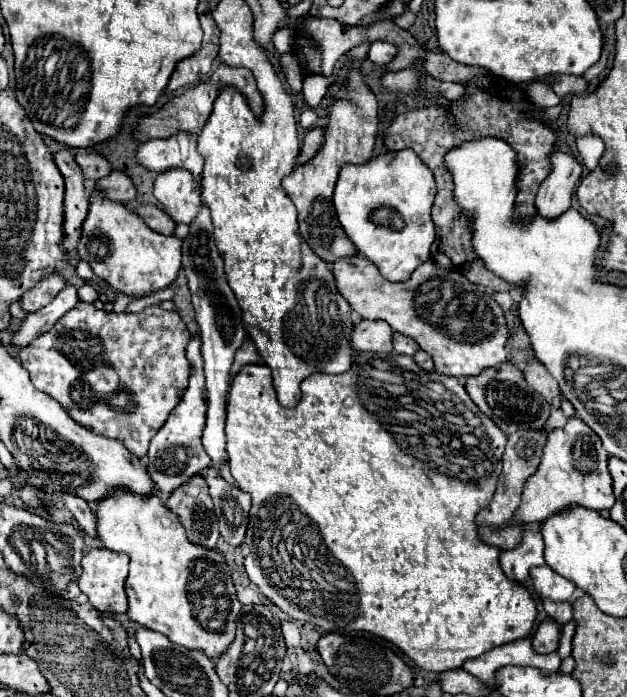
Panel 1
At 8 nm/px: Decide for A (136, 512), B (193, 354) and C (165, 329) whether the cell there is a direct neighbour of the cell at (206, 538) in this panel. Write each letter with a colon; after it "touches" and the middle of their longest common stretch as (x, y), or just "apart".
A: touches (185, 527)
B: touches (183, 483)
C: apart

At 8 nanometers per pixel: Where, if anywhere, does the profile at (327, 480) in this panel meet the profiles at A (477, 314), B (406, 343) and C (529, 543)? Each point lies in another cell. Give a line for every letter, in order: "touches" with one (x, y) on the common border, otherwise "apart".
A: touches (448, 375)
B: touches (404, 355)
C: touches (505, 573)

